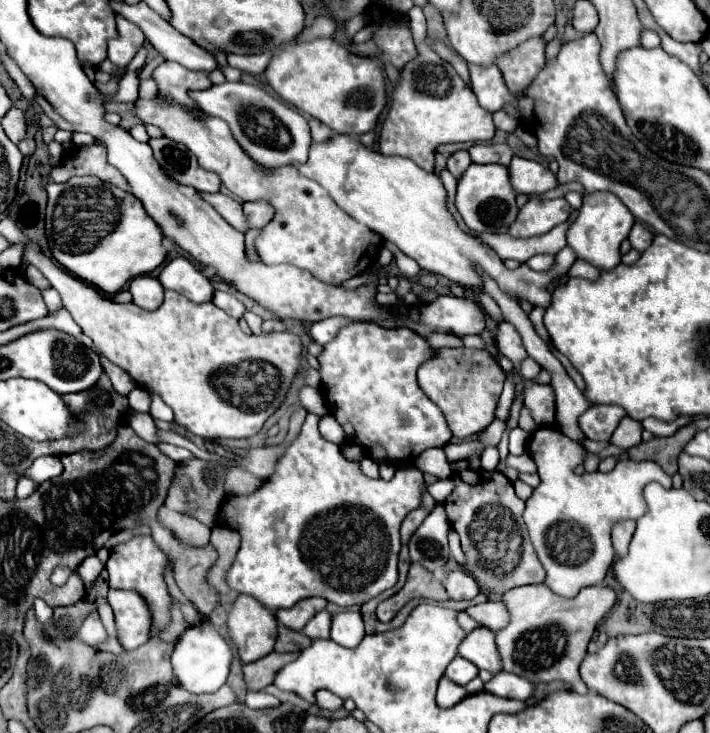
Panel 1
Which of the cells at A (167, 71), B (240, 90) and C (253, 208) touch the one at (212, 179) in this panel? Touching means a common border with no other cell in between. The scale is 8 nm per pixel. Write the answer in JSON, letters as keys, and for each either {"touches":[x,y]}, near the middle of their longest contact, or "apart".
{"A":"apart","B":"apart","C":"apart"}

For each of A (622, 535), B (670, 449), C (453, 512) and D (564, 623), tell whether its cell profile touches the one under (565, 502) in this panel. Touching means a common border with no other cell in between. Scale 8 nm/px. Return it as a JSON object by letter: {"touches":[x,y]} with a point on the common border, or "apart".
{"A":{"touches":[610,532]},"B":{"touches":[652,461]},"C":{"touches":[532,543]},"D":{"touches":[568,597]}}

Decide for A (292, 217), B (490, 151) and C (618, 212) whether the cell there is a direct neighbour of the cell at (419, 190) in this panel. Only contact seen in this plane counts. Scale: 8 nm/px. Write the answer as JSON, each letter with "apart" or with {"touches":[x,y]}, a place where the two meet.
{"A":{"touches":[337,203]},"B":"apart","C":{"touches":[572,251]}}

